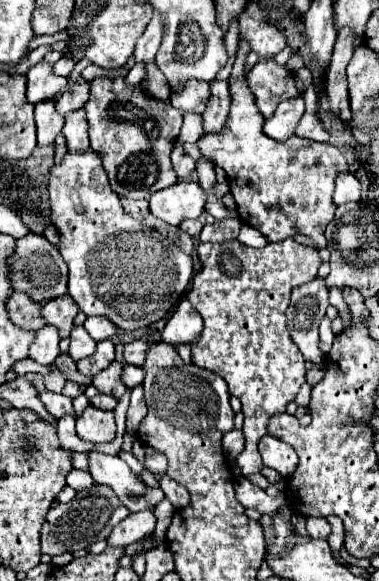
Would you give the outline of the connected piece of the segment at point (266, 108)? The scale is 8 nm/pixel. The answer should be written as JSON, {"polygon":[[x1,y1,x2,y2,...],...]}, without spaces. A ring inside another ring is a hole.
{"polygon":[[273,58,259,60,247,74,247,80,249,88,255,94,257,106,265,118,269,118,271,112,275,112,281,100,289,100,303,94,295,86,293,72,289,72,285,66,279,66]]}

